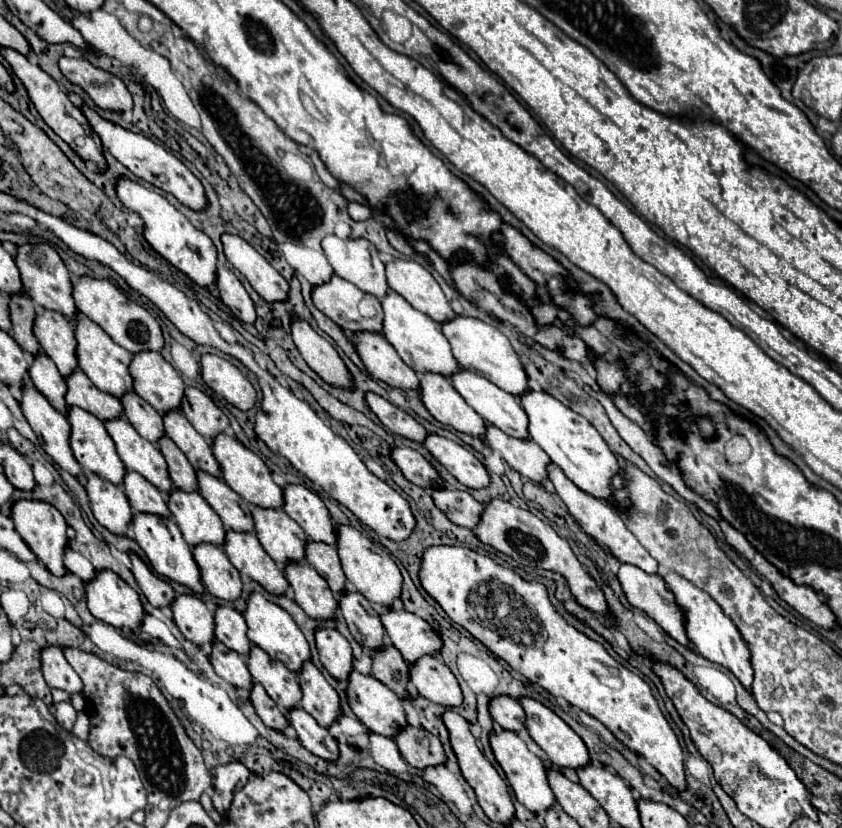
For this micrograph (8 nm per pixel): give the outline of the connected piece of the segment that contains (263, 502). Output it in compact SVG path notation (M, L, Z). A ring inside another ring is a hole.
M225 432L217 434L213 438L213 454L215 460L221 468L223 480L227 482L227 486L231 486L241 498L245 498L247 502L255 504L255 506L263 506L263 508L281 508L283 506L283 490L271 480L271 472L265 466L265 462L251 452L249 448L245 448L237 438L227 436Z

